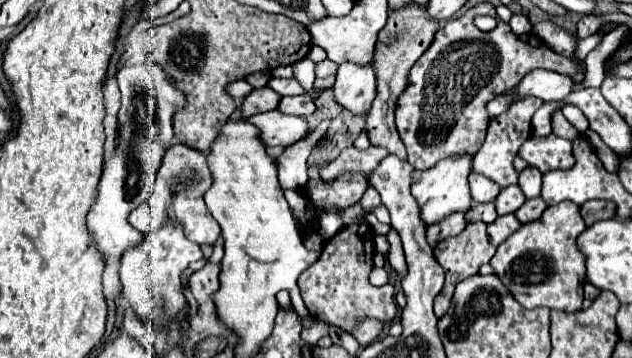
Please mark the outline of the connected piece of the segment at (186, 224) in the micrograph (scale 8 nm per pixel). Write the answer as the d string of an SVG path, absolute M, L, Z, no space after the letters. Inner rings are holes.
M175 143L173 147L167 149L161 169L157 173L157 181L155 181L155 189L151 193L151 197L147 199L147 203L143 203L141 207L137 207L131 215L129 221L135 229L147 233L153 233L169 223L173 223L175 227L183 227L185 237L197 245L209 243L213 245L219 239L219 225L215 223L215 219L211 217L211 213L205 207L203 195L205 191L211 187L211 171L207 165L207 153L193 149L185 143Z

